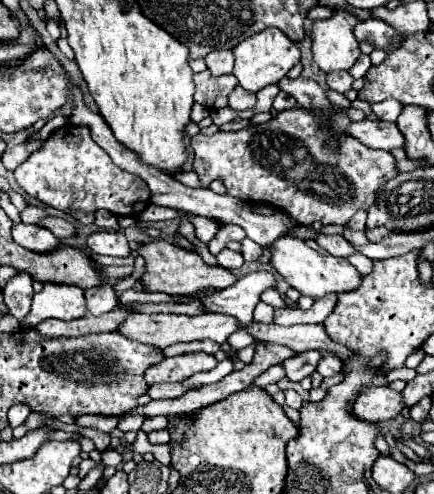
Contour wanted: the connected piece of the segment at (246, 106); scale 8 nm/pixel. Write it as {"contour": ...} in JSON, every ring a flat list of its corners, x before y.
{"contour":[[236,86,232,92,232,98,228,98,228,106,232,110,252,110,256,106,256,94]]}

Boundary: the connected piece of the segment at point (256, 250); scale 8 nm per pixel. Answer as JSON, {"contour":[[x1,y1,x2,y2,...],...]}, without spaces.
{"contour":[[250,238,242,240,242,256,246,262,256,262,262,256,262,252,264,252,264,248,260,244,252,242]]}

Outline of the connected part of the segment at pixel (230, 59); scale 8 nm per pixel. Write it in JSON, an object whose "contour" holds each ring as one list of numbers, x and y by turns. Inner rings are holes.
{"contour":[[214,50,206,58,206,66,212,72,212,76,230,74,234,66,234,52,232,50]]}

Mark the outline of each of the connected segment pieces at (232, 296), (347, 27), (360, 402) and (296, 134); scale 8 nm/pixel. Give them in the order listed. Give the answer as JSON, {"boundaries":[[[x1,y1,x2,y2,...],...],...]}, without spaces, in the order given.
{"boundaries":[[[256,270,240,278,236,284,206,296,204,306,210,312,230,314,242,324,248,324,248,320,252,320,254,306,260,302,260,296,270,288,276,288,276,276,266,270]],[[334,12,334,16,330,20,318,20,314,24,314,32,312,32,312,52,314,52,314,62,320,66,320,70,328,72,336,72,336,70,350,70,354,66,354,62,358,60,361,51,356,38,352,36,352,28,358,20,352,14,346,12]],[[368,386,362,388,358,398,352,404,352,412,362,420,382,422,398,416,404,410,402,392,392,390,390,386]],[[290,108,290,110,284,110,280,114,276,114,272,120,268,120,268,132,258,132,256,128,242,128,238,132,216,132,212,136,204,136,204,134,196,134,194,138,190,138,190,146,194,150,194,172,198,174,200,178,200,186,208,186,212,180,222,180,224,186,228,188,228,194,236,196,238,200,244,200,244,202,266,202,266,204,272,204,276,208,280,208,282,212,286,212,288,216,292,216,292,220,296,224,312,224,312,222,322,222,324,226,326,224,340,224,340,226,346,226,348,220,358,212,358,210,370,210,370,206,376,202,376,192,382,184,386,184,388,180,392,180,394,176,398,176,398,168,396,168,396,158,390,154,390,152,384,152,384,150,372,150,364,144,360,144,356,138,352,136,344,136,344,152,340,156,328,156,328,152,324,152,324,144,320,144,320,132,316,132,316,116,308,116,308,112,304,112,304,108]]]}

